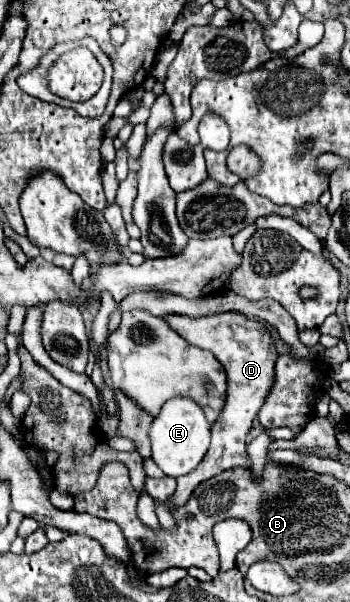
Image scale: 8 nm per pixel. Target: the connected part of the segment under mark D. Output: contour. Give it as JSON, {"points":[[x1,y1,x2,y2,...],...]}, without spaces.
{"points":[[223,312,223,314,213,314,213,316,201,316,201,318,189,318,189,316,169,316,169,326,181,334,189,344,209,350,227,370,229,378,229,392,227,392,227,402,223,412,219,414,219,420,211,428,211,446,209,452,205,454,201,464,189,474,177,478,177,488,169,498,169,508,179,508,183,506,197,484,203,480,209,480,217,476,219,472,227,468,251,468,249,456,247,456,247,432,251,430,253,418,263,406,267,394,271,392,275,384,275,362,277,362,277,348,275,342,271,340,269,330,257,322,249,320,247,316,239,312]]}

